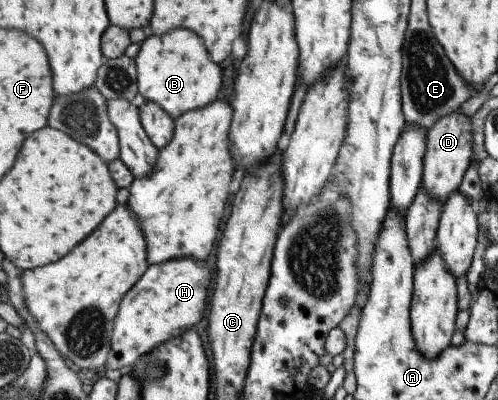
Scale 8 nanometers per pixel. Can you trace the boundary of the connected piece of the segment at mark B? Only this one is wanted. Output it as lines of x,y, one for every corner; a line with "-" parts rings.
176,28
164,34
148,33
139,43
139,50
133,60
137,102
153,102
172,119
184,112
207,106
218,95
220,67
210,61
201,39
189,29

